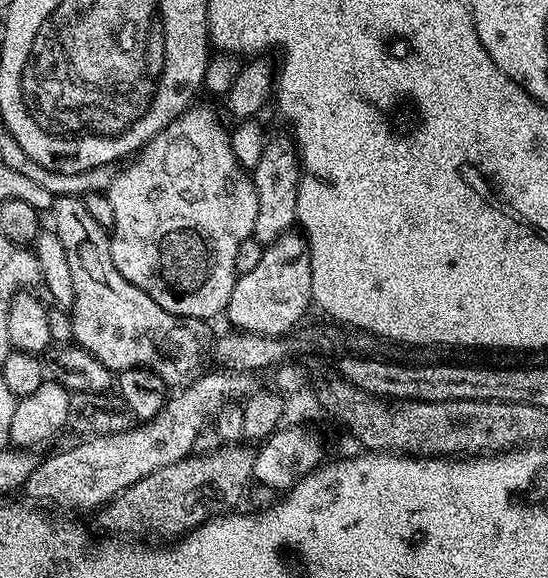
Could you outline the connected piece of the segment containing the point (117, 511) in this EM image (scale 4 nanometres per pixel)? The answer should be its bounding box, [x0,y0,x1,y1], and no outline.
[97,443,255,542]

